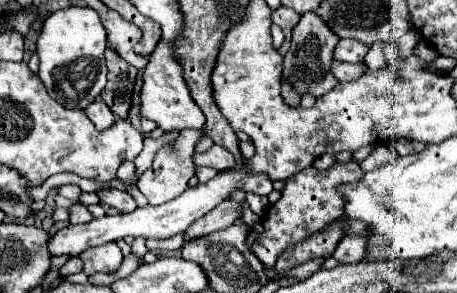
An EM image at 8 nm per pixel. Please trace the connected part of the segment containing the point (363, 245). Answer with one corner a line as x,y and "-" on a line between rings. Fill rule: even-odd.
343,236
339,246
333,252
333,258
341,264
355,264
367,256
367,240
361,236

